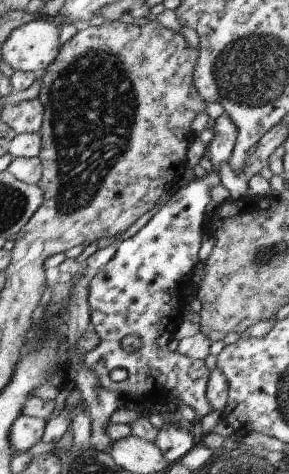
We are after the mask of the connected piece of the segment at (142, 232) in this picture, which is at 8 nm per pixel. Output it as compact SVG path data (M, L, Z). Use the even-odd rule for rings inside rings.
M223 112L215 119L213 137L206 146L206 153L213 165L213 171L206 173L204 177L195 178L187 185L180 187L171 195L164 205L141 227L133 236L121 241L117 245L114 255L105 263L103 269L89 274L87 305L89 306L90 326L98 335L99 343L81 354L81 363L95 373L97 383L105 391L113 391L123 396L124 402L131 401L143 406L143 409L152 407L156 403L182 402L191 407L196 415L205 417L211 411L211 405L206 397L207 377L210 373L203 360L189 359L176 351L167 349L167 343L173 338L177 325L183 320L183 313L188 304L191 276L197 261L197 250L201 244L201 225L205 215L205 205L209 203L209 191L219 185L218 167L227 162L237 137L237 129L231 123L231 119ZM127 335L137 335L141 339L141 347L133 353L121 349L121 339ZM113 369L125 369L127 376L120 382L109 379L109 373Z

